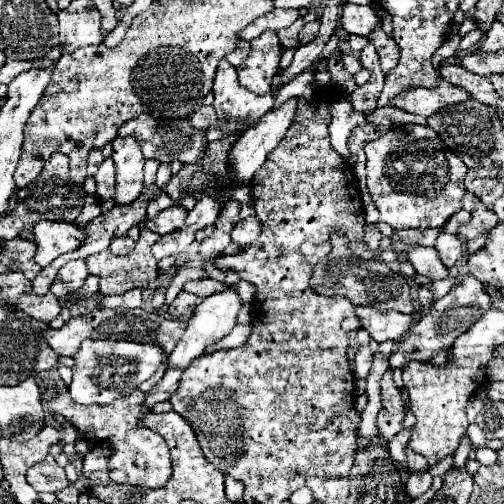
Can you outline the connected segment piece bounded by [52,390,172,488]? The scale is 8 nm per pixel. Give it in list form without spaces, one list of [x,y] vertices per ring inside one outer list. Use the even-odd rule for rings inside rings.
[[[62,390],[52,400],[52,412],[62,414],[84,440],[92,444],[108,444],[110,446],[110,480],[118,484],[134,484],[144,488],[160,488],[164,486],[172,476],[172,464],[170,464],[170,450],[164,442],[164,438],[144,426],[140,426],[140,420],[144,414],[150,412],[150,408],[144,406],[146,392],[132,392],[130,396],[122,396],[114,400],[108,406],[84,406],[76,404],[70,398],[68,390]]]

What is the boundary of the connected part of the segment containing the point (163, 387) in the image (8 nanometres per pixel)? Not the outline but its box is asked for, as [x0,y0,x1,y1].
[146,368,182,408]

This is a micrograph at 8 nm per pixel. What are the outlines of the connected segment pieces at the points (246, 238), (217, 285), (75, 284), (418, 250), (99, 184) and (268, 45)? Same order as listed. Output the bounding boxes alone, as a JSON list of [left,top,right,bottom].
[[232,216,260,246],[184,280,226,298],[50,258,88,300],[406,246,448,280],[94,158,116,200],[238,30,280,96]]

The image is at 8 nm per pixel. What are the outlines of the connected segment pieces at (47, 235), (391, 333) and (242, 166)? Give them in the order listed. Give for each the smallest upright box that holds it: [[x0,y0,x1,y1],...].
[[34,220,84,268],[356,306,412,342],[230,98,298,182]]

